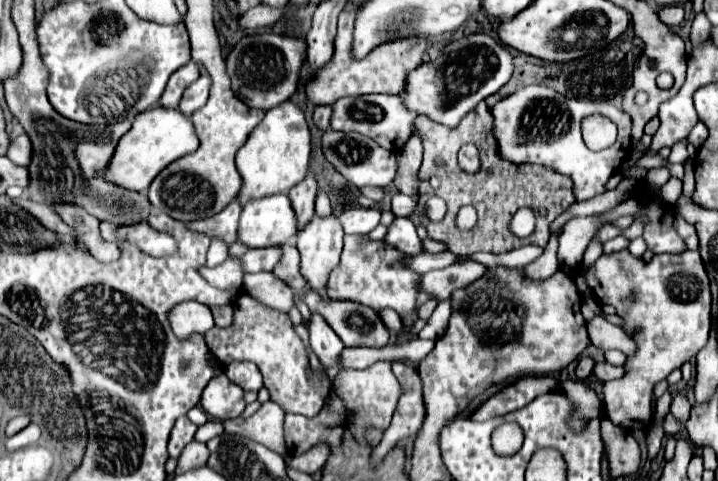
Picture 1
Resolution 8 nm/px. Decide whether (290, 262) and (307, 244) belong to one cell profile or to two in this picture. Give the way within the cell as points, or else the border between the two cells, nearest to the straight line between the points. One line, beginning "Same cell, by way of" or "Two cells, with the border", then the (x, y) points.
Two cells, with the border (294, 242), (301, 256), (301, 273), (305, 276), (306, 282), (308, 283), (308, 289)

